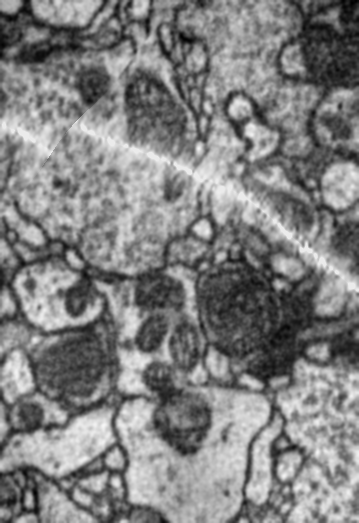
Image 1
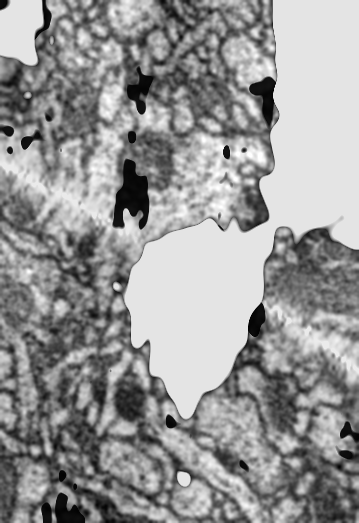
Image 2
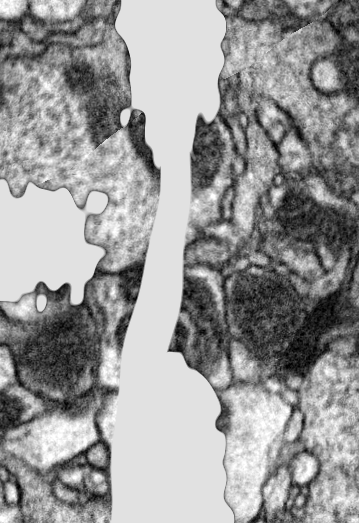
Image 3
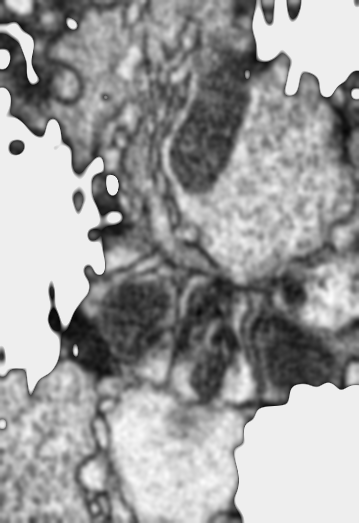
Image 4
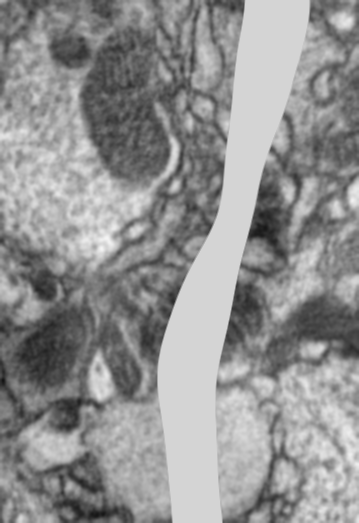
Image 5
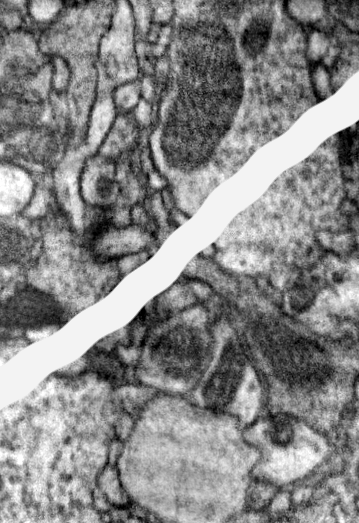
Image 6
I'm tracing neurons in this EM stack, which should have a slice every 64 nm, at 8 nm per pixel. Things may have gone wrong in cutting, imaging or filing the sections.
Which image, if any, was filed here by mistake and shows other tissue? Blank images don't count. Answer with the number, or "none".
2

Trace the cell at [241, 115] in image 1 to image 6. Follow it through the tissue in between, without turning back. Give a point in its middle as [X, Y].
[127, 98]

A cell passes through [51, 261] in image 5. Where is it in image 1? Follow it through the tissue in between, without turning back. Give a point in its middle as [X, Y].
[73, 258]

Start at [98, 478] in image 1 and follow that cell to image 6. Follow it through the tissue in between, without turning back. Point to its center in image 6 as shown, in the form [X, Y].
[301, 495]

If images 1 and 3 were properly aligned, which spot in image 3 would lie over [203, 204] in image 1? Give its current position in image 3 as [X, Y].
[226, 209]

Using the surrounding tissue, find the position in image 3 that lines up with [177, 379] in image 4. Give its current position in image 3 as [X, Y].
[222, 372]

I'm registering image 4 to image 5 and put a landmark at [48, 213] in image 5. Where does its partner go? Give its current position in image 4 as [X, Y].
[273, 216]

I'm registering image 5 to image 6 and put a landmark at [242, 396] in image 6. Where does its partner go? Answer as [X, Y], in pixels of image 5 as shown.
[107, 378]

